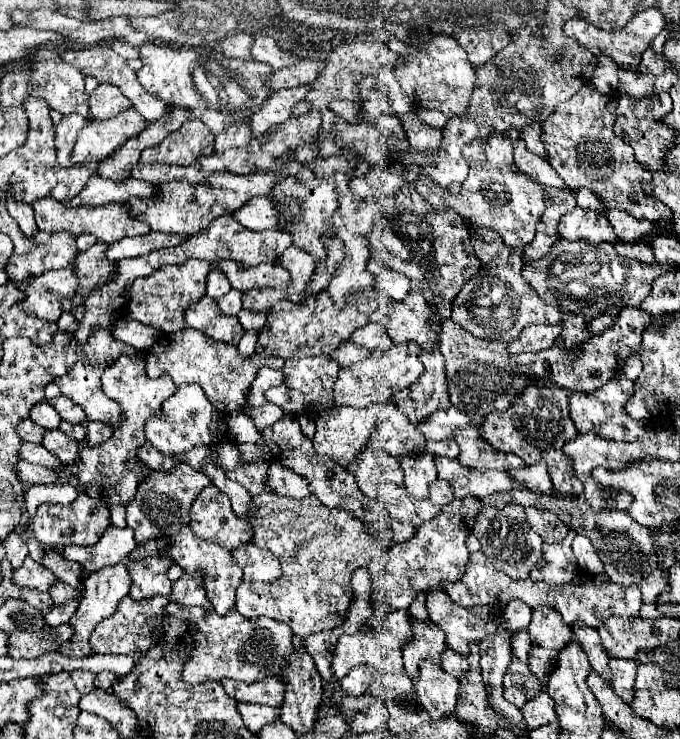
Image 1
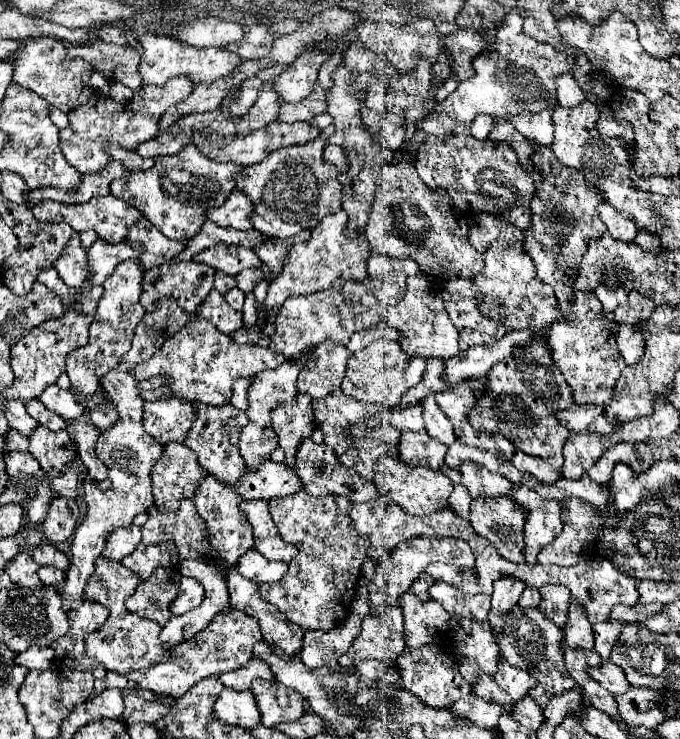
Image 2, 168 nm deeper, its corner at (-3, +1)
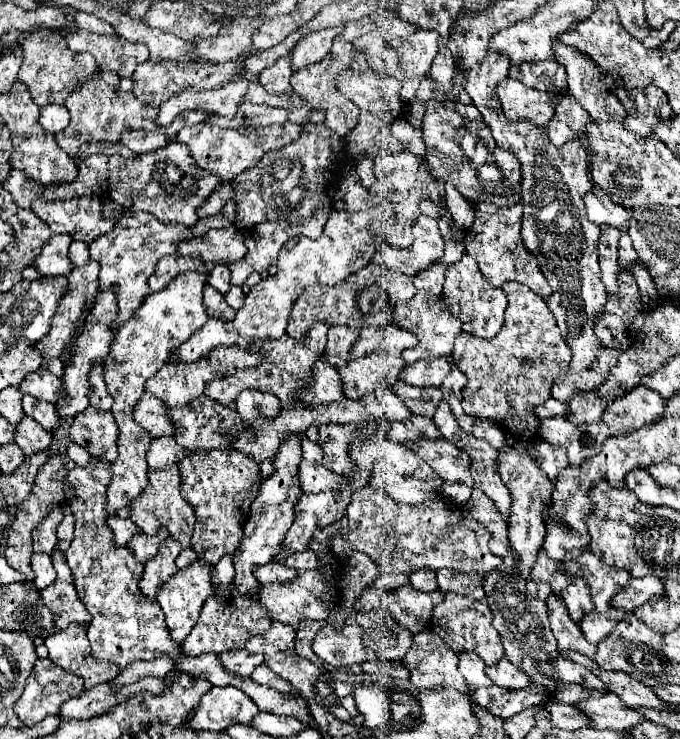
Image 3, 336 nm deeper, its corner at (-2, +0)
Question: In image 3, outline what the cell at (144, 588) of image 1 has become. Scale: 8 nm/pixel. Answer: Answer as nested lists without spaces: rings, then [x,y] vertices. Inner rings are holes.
[[[160,528],[154,536],[146,536],[146,534],[138,534],[138,536],[132,536],[132,540],[128,542],[128,546],[132,548],[134,556],[146,564],[160,548],[160,544],[164,542],[164,538],[168,536],[168,528]]]

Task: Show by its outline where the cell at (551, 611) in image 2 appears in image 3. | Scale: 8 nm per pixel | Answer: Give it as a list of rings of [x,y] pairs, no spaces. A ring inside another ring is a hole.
[[[540,548],[540,556],[532,566],[532,580],[548,582],[552,586],[552,592],[556,594],[560,594],[560,588],[564,588],[564,584],[568,584],[566,574],[560,572],[560,562],[552,560],[542,548]]]

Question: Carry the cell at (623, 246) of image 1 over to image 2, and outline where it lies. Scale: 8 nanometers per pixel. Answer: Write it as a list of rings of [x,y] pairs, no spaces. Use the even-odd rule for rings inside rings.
[[[603,203],[603,205],[599,207],[599,215],[601,215],[603,223],[607,225],[607,231],[609,231],[615,239],[623,239],[625,243],[631,243],[631,241],[635,239],[635,235],[639,233],[639,229],[635,227],[635,223],[633,223],[629,217],[621,215],[621,213],[619,213],[613,205],[609,205],[609,203]]]

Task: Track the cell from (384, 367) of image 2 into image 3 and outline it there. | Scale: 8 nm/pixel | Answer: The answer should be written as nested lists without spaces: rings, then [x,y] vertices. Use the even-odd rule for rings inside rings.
[[[372,352],[358,360],[348,362],[346,366],[338,368],[340,380],[344,384],[346,398],[360,398],[386,382],[390,386],[400,378],[400,370],[404,368],[404,360],[398,356]]]

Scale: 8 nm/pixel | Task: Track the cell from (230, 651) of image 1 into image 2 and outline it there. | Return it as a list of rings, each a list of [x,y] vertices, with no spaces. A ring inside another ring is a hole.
[[[227,607],[221,615],[215,615],[213,621],[209,623],[209,627],[199,631],[193,639],[169,649],[167,657],[161,663],[155,663],[141,671],[129,671],[125,675],[107,671],[105,679],[95,679],[95,693],[115,687],[115,689],[123,689],[123,691],[149,689],[157,695],[179,697],[187,689],[191,689],[197,681],[201,681],[209,675],[221,675],[227,671],[235,671],[235,669],[245,667],[249,661],[257,659],[257,655],[253,653],[253,645],[257,641],[261,641],[261,631],[259,631],[257,619],[251,619],[243,611],[235,611],[233,607]]]

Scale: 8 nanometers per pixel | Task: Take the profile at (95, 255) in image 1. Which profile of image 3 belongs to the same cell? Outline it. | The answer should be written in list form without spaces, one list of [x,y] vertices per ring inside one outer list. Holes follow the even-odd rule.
[[[54,234],[42,248],[40,256],[32,264],[42,276],[68,276],[72,272],[72,262],[68,260],[68,246],[72,238],[64,234]]]

